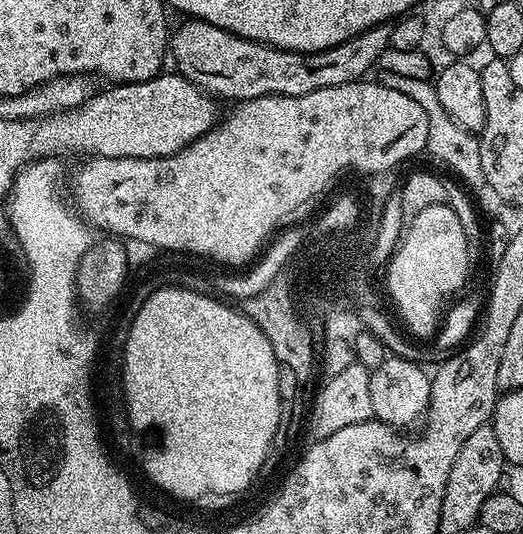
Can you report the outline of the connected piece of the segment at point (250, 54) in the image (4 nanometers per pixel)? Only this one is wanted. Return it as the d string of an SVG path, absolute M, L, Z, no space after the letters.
M197 18L181 22L184 23L170 34L170 62L176 65L173 66L175 73L217 99L232 98L233 103L271 94L306 96L306 92L318 92L318 88L361 81L373 73L382 52L389 50L392 31L392 22L379 22L374 28L334 48L303 54L251 42Z

